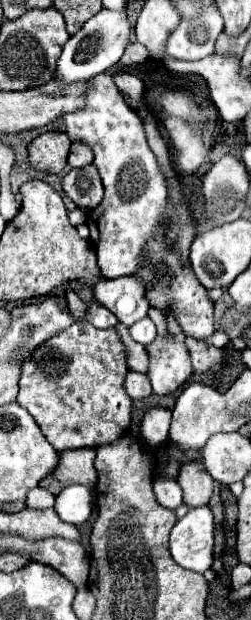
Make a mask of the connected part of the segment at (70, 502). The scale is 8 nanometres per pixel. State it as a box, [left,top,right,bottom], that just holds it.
[54,485,94,525]

